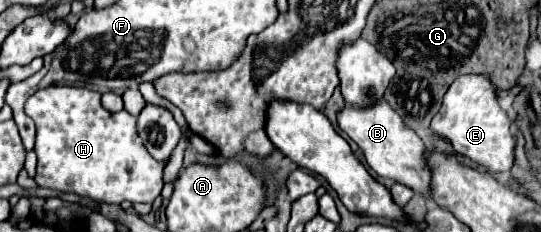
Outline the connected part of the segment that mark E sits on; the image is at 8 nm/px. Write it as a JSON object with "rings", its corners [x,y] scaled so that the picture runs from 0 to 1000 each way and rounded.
{"rings":[[[869,319],[843,336],[828,379],[817,466],[802,500],[795,560],[813,595],[824,595],[835,621],[839,664],[865,681],[906,750],[921,750],[943,733],[950,698],[950,603],[943,534],[946,526],[939,491],[921,457],[917,388],[909,379],[906,345],[898,328]]]}

